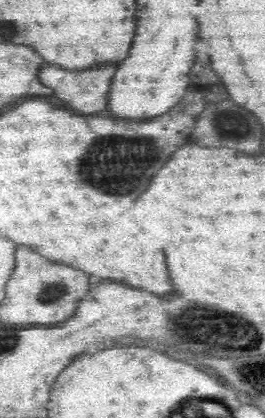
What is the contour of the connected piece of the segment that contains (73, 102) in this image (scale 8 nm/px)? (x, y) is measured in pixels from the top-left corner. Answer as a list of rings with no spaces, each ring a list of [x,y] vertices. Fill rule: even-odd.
[[[47,65],[37,73],[39,81],[53,90],[53,95],[65,101],[67,109],[81,111],[85,115],[99,113],[106,108],[113,67],[103,67],[101,71],[63,71],[59,67]]]

